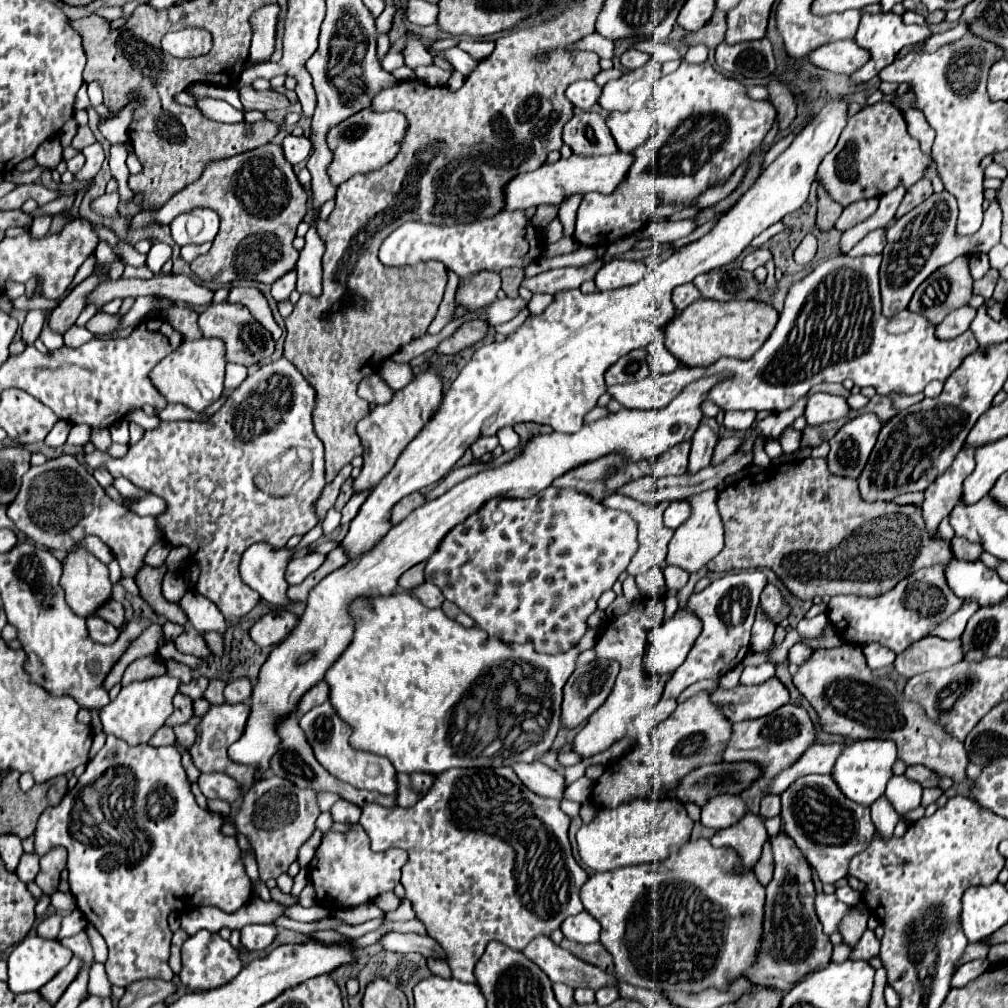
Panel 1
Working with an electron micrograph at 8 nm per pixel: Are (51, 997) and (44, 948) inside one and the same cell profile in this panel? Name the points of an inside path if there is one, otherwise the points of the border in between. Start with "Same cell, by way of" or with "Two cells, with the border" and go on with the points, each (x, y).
Two cells, with the border (38, 992), (42, 985), (48, 984), (48, 981), (51, 981), (70, 963), (73, 956)

